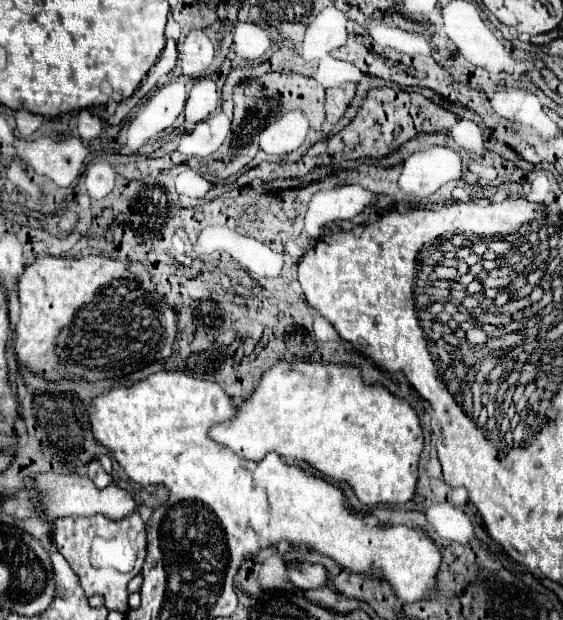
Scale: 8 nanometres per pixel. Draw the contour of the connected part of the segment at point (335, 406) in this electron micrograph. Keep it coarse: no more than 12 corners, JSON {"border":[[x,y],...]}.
{"border":[[280,361],[210,437],[364,505],[416,493],[414,407],[352,363]]}

